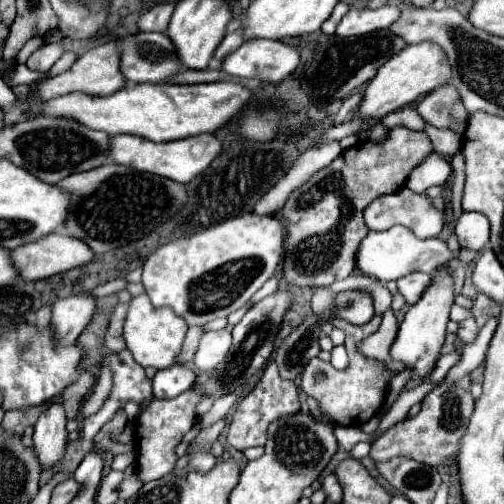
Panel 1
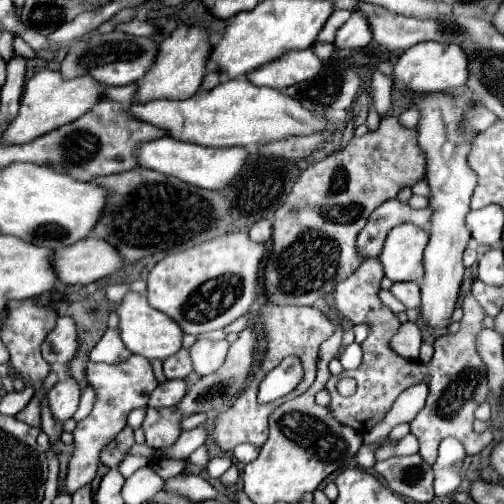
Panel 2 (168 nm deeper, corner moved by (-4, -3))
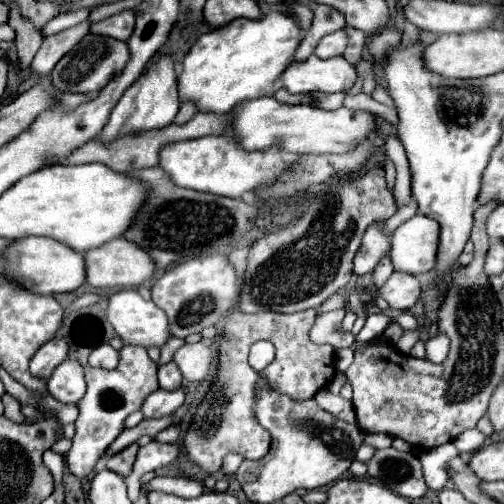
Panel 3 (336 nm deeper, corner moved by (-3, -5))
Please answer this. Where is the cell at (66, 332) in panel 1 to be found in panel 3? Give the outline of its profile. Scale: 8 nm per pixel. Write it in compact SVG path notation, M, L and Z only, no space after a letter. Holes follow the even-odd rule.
M57 336L53 340L49 340L47 344L43 344L37 354L31 358L31 364L29 364L29 372L33 376L43 376L43 378L49 378L51 372L67 358L67 342L63 340L63 336Z

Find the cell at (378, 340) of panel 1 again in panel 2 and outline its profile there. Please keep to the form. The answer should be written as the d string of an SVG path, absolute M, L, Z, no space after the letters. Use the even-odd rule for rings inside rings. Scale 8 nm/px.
M404 322L396 336L392 338L392 350L408 360L418 360L418 350L422 344L422 332L414 322Z

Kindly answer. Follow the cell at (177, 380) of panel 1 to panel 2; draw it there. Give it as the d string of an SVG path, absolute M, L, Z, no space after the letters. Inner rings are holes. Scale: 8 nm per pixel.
M166 380L162 382L152 394L150 394L150 408L170 408L180 402L180 398L186 394L186 382L184 380Z

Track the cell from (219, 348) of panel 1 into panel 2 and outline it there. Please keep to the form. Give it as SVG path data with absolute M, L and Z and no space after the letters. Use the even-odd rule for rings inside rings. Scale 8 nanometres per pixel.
M198 340L198 342L194 342L188 350L190 358L192 358L194 372L198 376L216 372L216 368L222 366L228 348L230 348L230 344L226 340Z

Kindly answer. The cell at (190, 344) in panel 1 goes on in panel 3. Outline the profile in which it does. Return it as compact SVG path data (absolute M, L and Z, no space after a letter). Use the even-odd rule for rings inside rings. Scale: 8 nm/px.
M167 362L159 366L159 386L163 390L175 390L181 386L181 382L183 382L183 374L175 362Z

